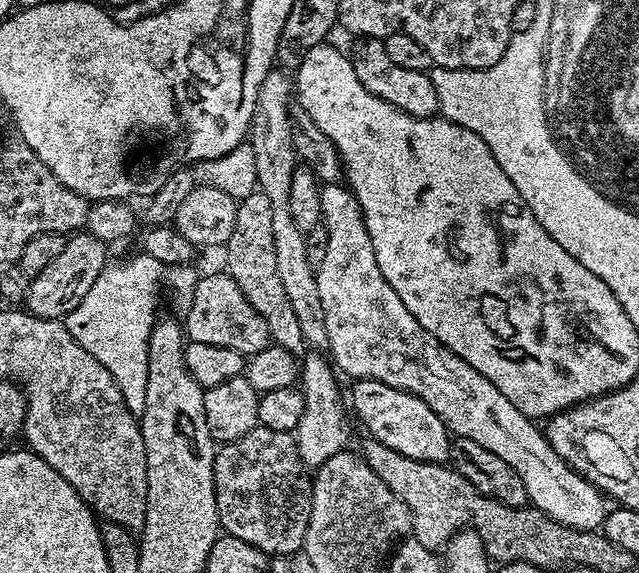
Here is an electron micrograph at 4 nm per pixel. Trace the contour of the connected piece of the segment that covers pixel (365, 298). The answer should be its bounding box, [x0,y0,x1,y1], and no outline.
[315,183,606,532]

